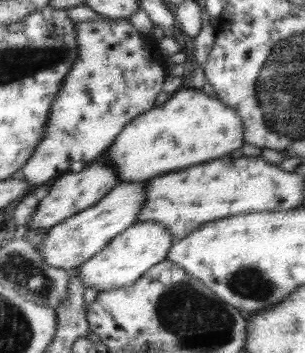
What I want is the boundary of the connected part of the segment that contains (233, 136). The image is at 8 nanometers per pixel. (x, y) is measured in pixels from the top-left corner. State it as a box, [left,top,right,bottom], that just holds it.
[101,88,245,181]

